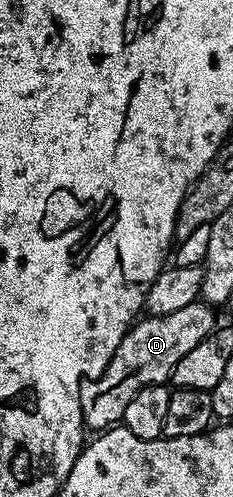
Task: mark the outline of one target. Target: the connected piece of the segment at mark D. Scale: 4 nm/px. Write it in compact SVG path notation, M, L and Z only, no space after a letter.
M196 302L189 306L181 306L181 310L173 310L173 314L148 315L147 320L136 319L125 334L121 346L117 346L117 354L113 354L109 366L105 366L105 370L96 380L84 383L81 390L84 425L88 429L95 428L94 430L106 430L118 425L125 414L125 406L129 406L129 398L133 398L133 394L137 394L137 390L154 384L167 384L177 362L181 362L181 358L185 358L185 354L189 354L189 350L193 350L193 346L197 346L197 342L201 342L207 335L215 331L217 327L215 312L216 309L212 305L206 302Z

